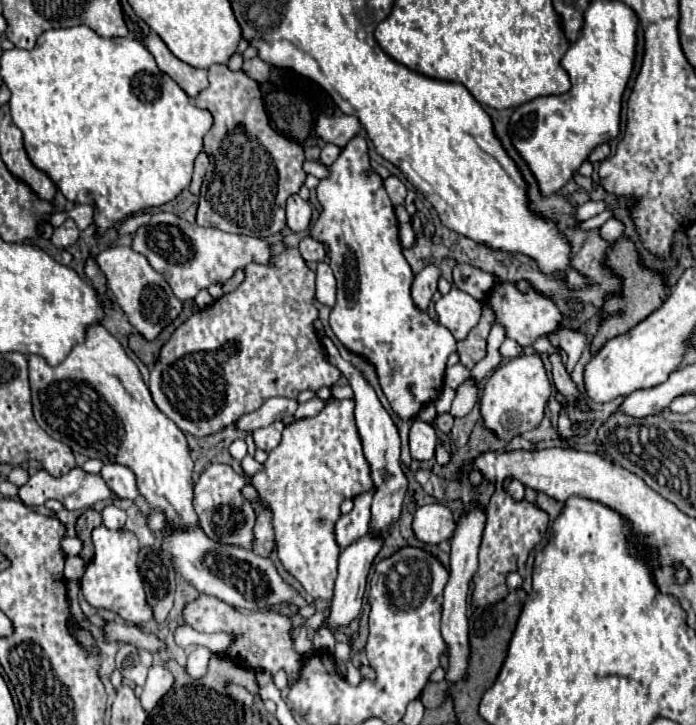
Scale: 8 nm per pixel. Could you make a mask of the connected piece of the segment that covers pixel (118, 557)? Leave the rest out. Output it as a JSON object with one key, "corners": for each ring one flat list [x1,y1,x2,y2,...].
{"corners":[[100,525,92,531,92,543,94,543,94,559,88,563,88,567,80,579,84,599,94,609,112,611,128,623,140,625,144,621,150,621,152,609,146,603,144,585,140,579,137,565,140,545,138,545,136,535,128,529,114,531,114,529,106,529,104,525]]}

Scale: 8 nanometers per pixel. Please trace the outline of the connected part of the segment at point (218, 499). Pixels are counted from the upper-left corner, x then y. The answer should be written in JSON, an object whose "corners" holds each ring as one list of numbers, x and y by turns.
{"corners":[[212,463,200,475,194,487,194,511,200,519,202,531,212,541,252,549,252,529,256,523,256,511,252,503,242,495,244,485,246,485,244,477,238,475,230,465,224,465,224,463]]}

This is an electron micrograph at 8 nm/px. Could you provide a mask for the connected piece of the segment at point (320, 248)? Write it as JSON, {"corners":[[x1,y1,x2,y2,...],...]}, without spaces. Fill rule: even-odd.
{"corners":[[306,237,300,241,300,253,306,261,324,261,324,257,326,257,324,245,312,237]]}

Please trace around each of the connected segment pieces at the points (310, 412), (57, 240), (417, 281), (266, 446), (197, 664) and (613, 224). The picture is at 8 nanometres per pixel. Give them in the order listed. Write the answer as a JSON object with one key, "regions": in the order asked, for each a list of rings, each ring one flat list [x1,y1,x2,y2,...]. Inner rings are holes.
{"regions":[[[310,399,310,401,306,401,306,403,300,403,300,407,298,407,298,411,294,413,294,417,296,419,304,419,304,417,316,417,318,413,320,413,320,409,324,409,324,405,326,405,326,401,322,401,322,399]],[[66,219,66,223,62,223,54,235,52,235,52,243,58,247,58,249,68,249,80,235,80,229,76,227,76,223,72,219]],[[436,265,424,267,424,269,414,277,412,297,414,297,416,305,418,305,422,311,428,309,428,303,432,301,432,295,436,293,438,277,440,277,440,269,438,269]],[[274,421,274,423,268,425,268,427,260,427,260,429,256,429,256,433,252,433,256,447,262,449,262,451,272,451,272,449,280,443,282,429,284,429,282,421]],[[198,647,194,653,190,653,190,657,188,657,188,665,186,665,186,669,188,669,188,673,192,675,192,677,202,677,204,673,206,673,206,665,208,665,208,659,212,657,212,653,210,653,210,649,206,649,206,647]],[[608,219,608,221,600,227,602,237,604,237,606,241,610,241,610,243,614,243,614,241,622,235,622,231,624,231,624,225,622,225,618,219]]]}

